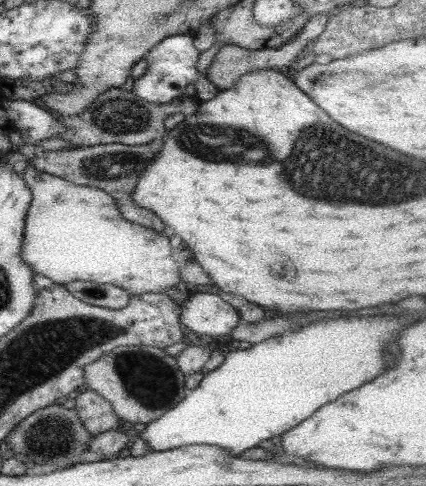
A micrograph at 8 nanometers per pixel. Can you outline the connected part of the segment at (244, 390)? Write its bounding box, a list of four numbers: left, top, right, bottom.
[137,316,403,456]

